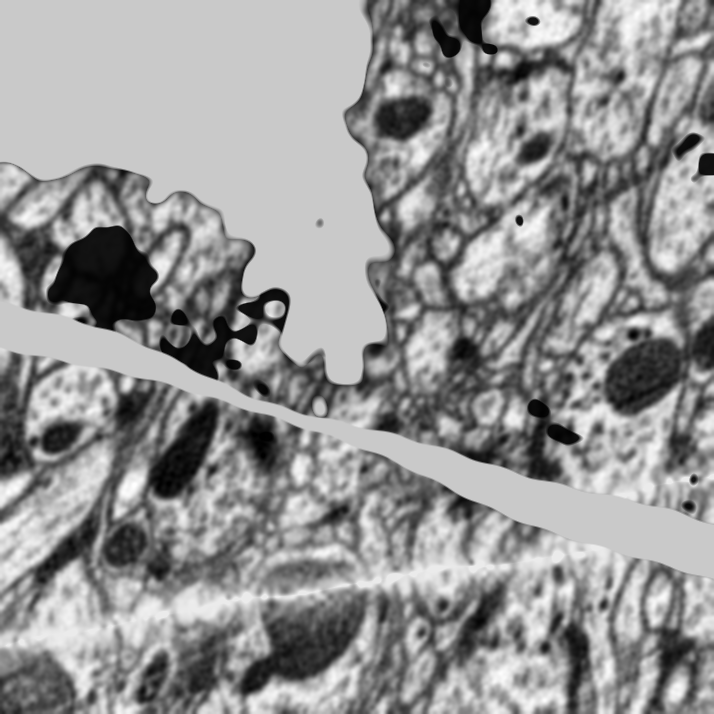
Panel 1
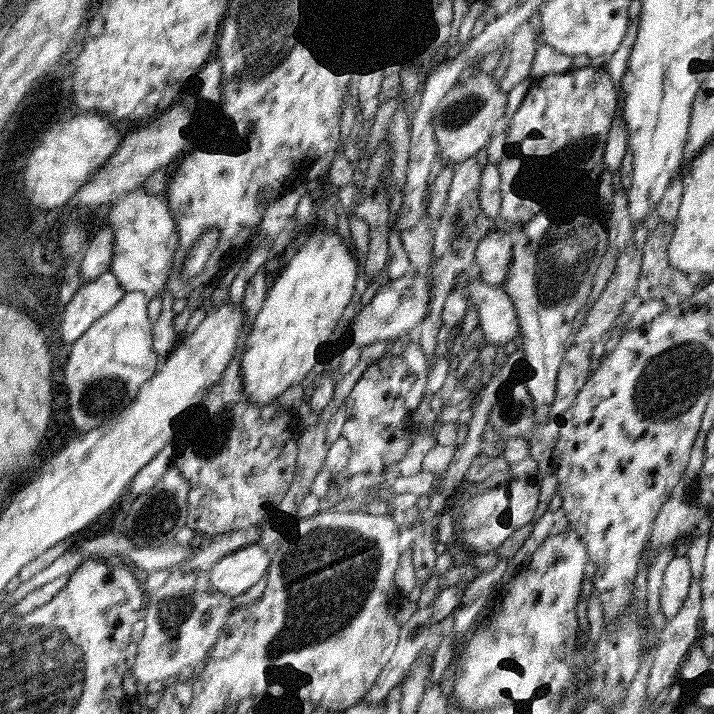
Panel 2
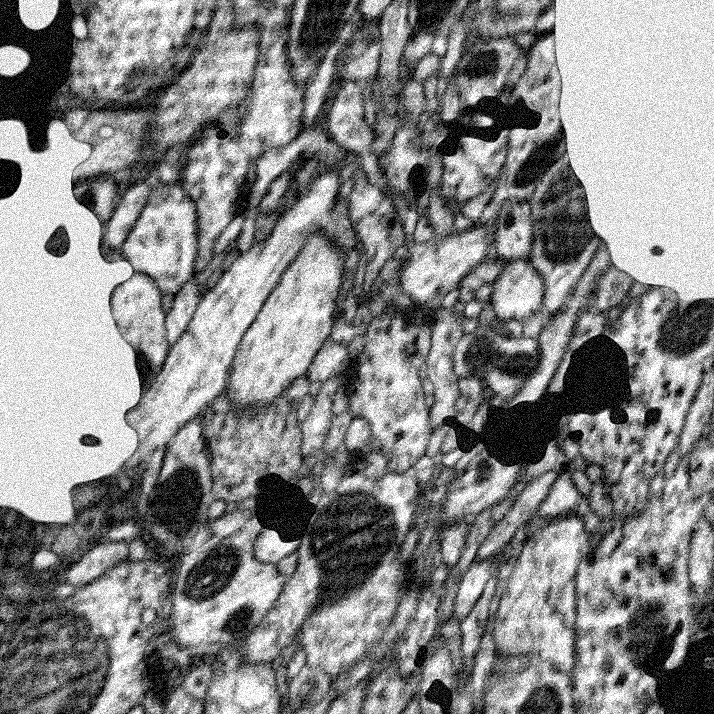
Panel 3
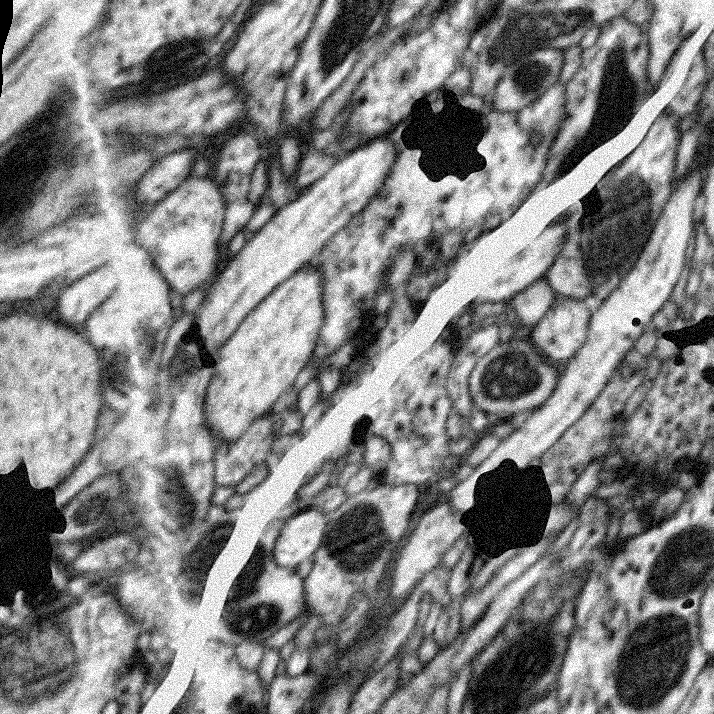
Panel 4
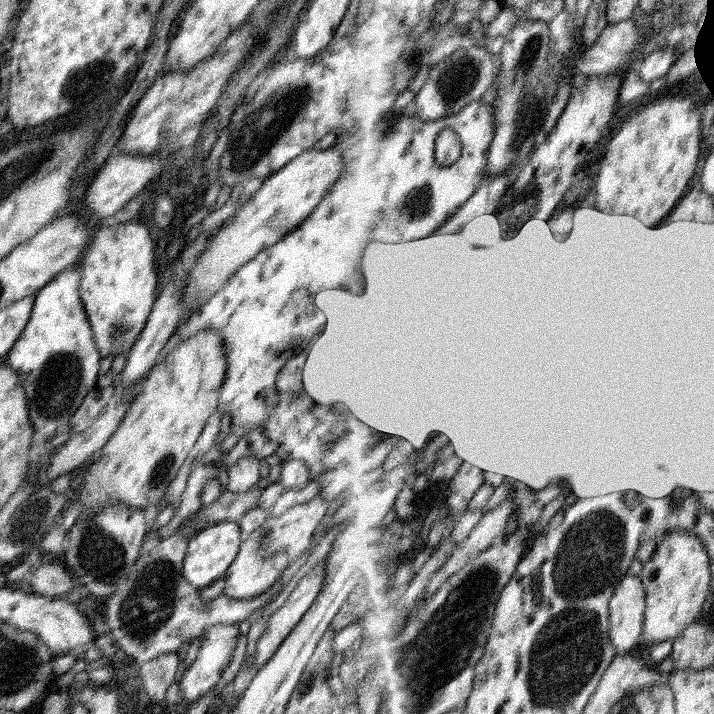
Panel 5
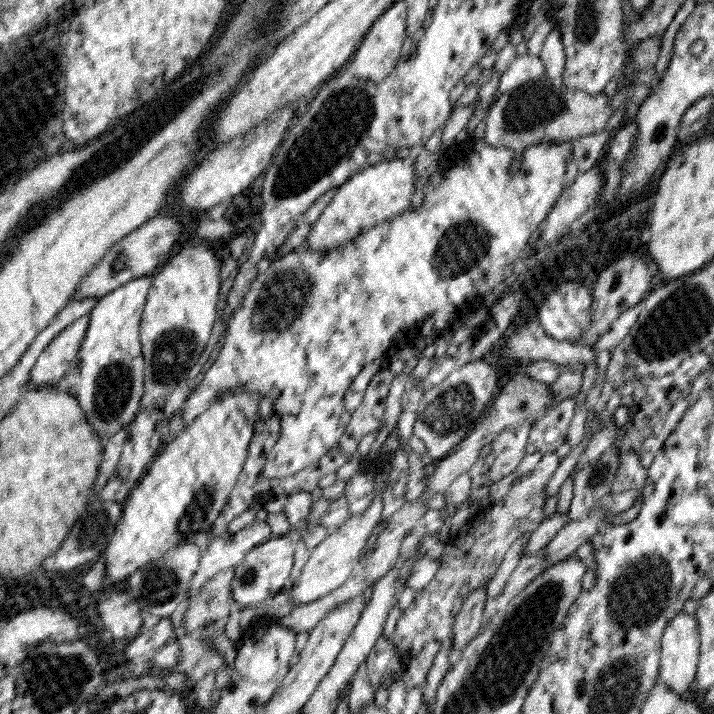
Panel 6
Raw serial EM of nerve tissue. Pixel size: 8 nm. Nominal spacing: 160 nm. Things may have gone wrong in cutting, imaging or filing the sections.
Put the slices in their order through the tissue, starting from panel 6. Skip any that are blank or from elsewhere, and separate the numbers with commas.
6, 5, 4, 3, 2, 1

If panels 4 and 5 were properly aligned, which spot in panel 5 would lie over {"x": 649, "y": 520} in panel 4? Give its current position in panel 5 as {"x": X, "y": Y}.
{"x": 551, "y": 508}

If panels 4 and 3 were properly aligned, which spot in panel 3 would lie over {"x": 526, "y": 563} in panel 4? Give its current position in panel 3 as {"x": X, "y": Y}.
{"x": 516, "y": 544}

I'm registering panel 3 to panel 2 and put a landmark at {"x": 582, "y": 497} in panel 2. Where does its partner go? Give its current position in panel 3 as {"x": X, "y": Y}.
{"x": 603, "y": 447}

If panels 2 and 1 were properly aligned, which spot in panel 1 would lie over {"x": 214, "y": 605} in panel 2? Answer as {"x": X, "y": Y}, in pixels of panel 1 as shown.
{"x": 196, "y": 634}

